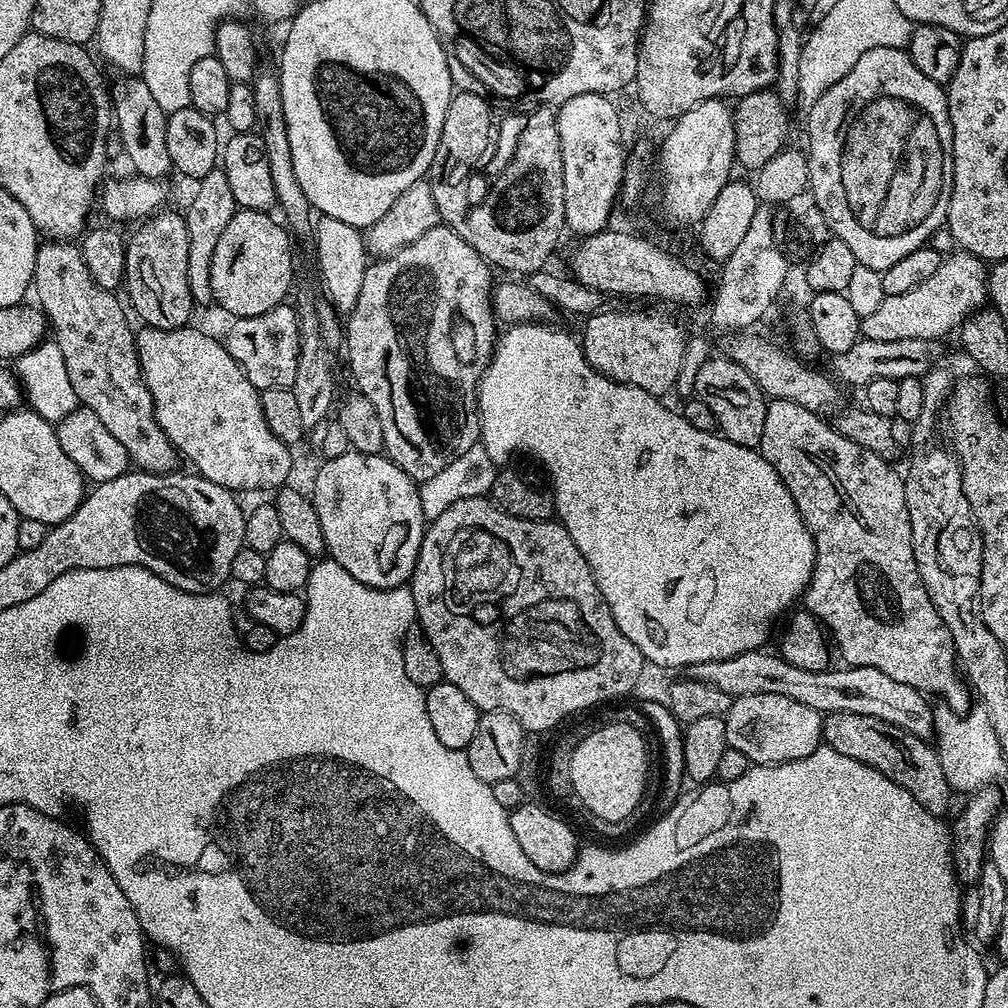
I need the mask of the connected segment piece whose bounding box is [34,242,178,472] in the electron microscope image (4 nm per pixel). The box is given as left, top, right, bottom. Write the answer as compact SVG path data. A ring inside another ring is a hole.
M44 242L44 243L41 243L41 244L40 244L40 245L39 245L39 247L37 247L37 249L36 249L36 274L35 274L35 277L34 277L34 296L35 296L35 292L36 292L36 296L37 296L37 298L38 298L38 299L40 299L40 301L38 301L38 307L39 307L39 309L40 309L40 311L41 311L41 312L43 312L43 313L44 313L44 315L45 315L45 316L47 316L47 317L48 317L48 322L49 322L49 325L50 325L50 332L51 332L51 335L52 335L52 336L53 336L53 337L54 337L54 339L55 339L55 342L56 342L56 344L57 344L57 345L58 345L58 347L60 347L60 349L61 349L61 350L62 350L62 358L66 358L66 374L67 374L67 375L69 375L69 377L70 377L70 386L74 386L74 394L75 394L75 395L76 395L76 399L77 399L77 401L79 401L79 403L80 403L80 404L81 404L81 405L83 405L83 407L86 407L86 408L89 408L89 409L90 409L90 410L94 410L94 414L98 414L98 418L102 418L102 426L106 426L106 430L110 430L110 434L114 434L114 438L118 438L118 442L122 442L122 447L124 447L124 448L125 448L125 450L126 450L126 454L127 454L127 455L128 455L128 459L129 459L129 461L131 461L131 463L132 463L132 464L133 464L133 465L135 465L135 467L136 467L136 468L137 468L137 469L139 469L139 471L142 471L142 472L174 472L174 471L177 471L177 468L178 468L178 464L176 464L176 460L177 460L177 461L178 461L178 453L177 453L177 451L176 451L176 447L175 447L175 446L174 446L174 445L173 445L173 444L172 444L172 443L170 443L170 441L168 441L168 439L167 439L167 438L166 438L166 434L165 434L165 433L164 433L164 431L163 431L163 430L162 430L162 426L158 426L158 422L157 422L157 421L156 421L156 415L155 415L155 414L154 414L154 402L153 402L153 401L152 401L152 395L151 395L151 394L150 394L150 390L149 390L149 389L148 389L148 387L147 387L147 386L146 386L146 382L145 382L145 381L144 381L144 371L143 371L143 370L141 370L141 368L140 368L140 359L139 359L139 358L138 358L138 350L137 350L137 349L136 349L136 332L135 332L135 331L134 331L134 328L131 328L131 326L130 326L130 325L128 325L128 316L129 316L129 313L128 313L128 312L127 312L127 311L126 311L126 308L125 308L125 305L124 305L124 304L123 304L123 303L122 303L122 300L121 300L121 304L122 304L122 305L120 305L120 300L119 300L119 298L118 298L118 297L119 297L119 295L117 295L117 293L116 293L116 292L111 292L111 291L110 291L110 290L106 290L106 289L105 289L105 288L103 288L103 287L102 287L102 286L98 286L98 282L94 282L94 278L90 278L90 270L86 270L86 262L85 262L85 261L84 261L84 259L83 259L83 258L82 258L82 254L81 254L81 253L80 253L80 249L79 249L79 247L77 247L77 245L76 245L76 244L75 244L75 243L72 243L72 242Z

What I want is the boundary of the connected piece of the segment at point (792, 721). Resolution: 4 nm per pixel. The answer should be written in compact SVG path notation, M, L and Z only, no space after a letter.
M750 694L733 699L724 717L729 748L742 750L753 764L781 764L814 754L824 738L824 716L782 694Z

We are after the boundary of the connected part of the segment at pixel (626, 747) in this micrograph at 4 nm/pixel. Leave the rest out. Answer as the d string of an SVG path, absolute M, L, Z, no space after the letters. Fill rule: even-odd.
M605 723L605 728L596 728L588 737L584 736L574 750L573 762L570 764L571 777L575 799L580 799L600 820L609 820L616 824L624 820L640 804L640 799L646 796L648 752L644 734L632 725Z

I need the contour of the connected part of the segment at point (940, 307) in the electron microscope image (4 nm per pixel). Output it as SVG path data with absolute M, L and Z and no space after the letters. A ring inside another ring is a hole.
M963 250L953 253L953 256L945 255L941 259L938 270L934 270L926 282L918 282L918 286L914 286L914 290L906 290L906 294L885 296L874 314L866 314L860 321L863 339L899 342L901 338L918 338L936 342L939 336L944 336L947 332L955 333L971 312L985 307L990 300L989 269L985 261Z

